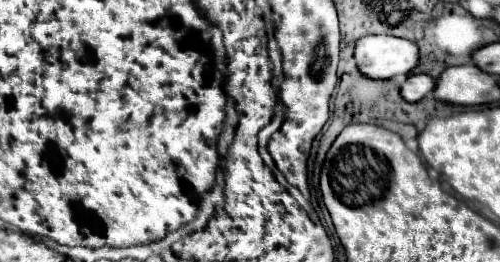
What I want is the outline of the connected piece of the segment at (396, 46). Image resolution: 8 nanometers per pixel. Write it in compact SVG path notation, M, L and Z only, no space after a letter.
M367 35L357 41L355 61L367 77L399 77L419 63L419 47L409 39L391 35Z

